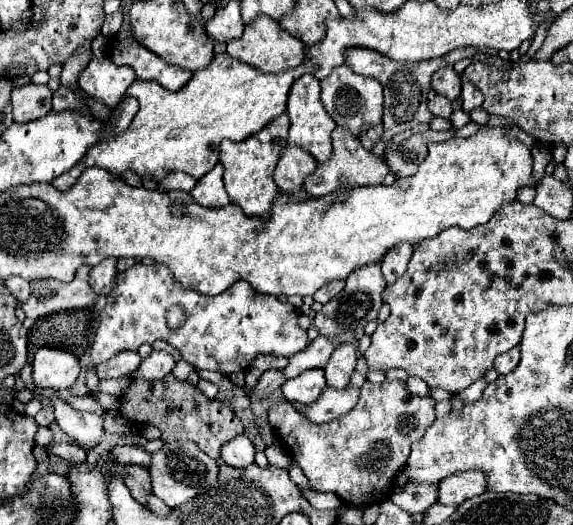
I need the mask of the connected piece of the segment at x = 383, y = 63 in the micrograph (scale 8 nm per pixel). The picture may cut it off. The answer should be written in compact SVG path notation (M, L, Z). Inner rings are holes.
M347 50L347 66L351 66L355 72L363 76L373 76L383 84L385 90L385 108L383 108L383 136L375 144L373 152L377 156L383 156L385 146L391 142L393 136L399 132L411 130L417 124L429 124L433 120L433 114L427 108L427 92L431 88L431 74L445 66L443 58L433 58L433 60L423 60L423 62L397 62L393 58L387 58L379 52L373 50Z

